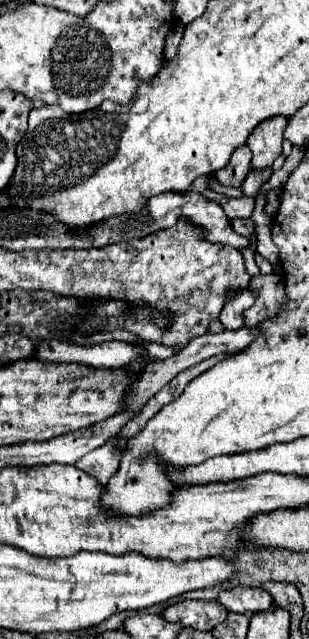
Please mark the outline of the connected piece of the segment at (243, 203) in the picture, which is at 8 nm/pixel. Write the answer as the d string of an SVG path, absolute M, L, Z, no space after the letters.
M223 197L223 199L219 199L219 205L225 209L229 219L243 219L243 217L251 217L253 215L255 201L251 197L239 197L239 199Z

